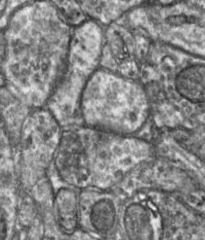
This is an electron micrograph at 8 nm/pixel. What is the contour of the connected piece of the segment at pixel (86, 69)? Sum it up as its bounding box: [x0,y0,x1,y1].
[45,17,105,130]

